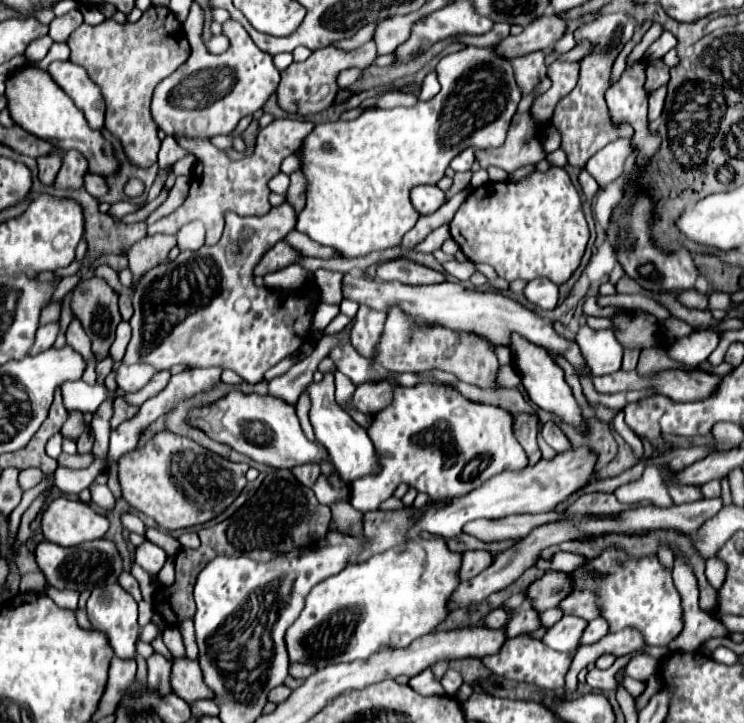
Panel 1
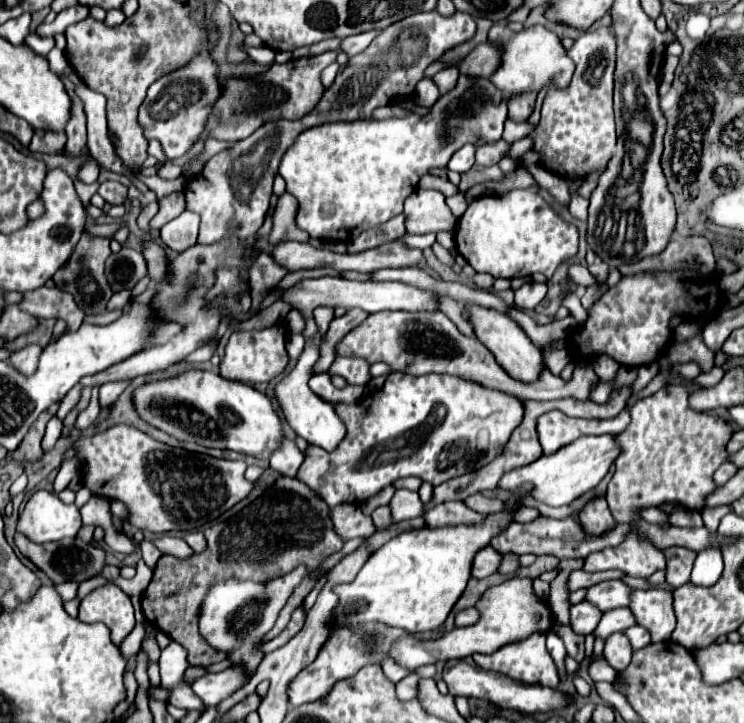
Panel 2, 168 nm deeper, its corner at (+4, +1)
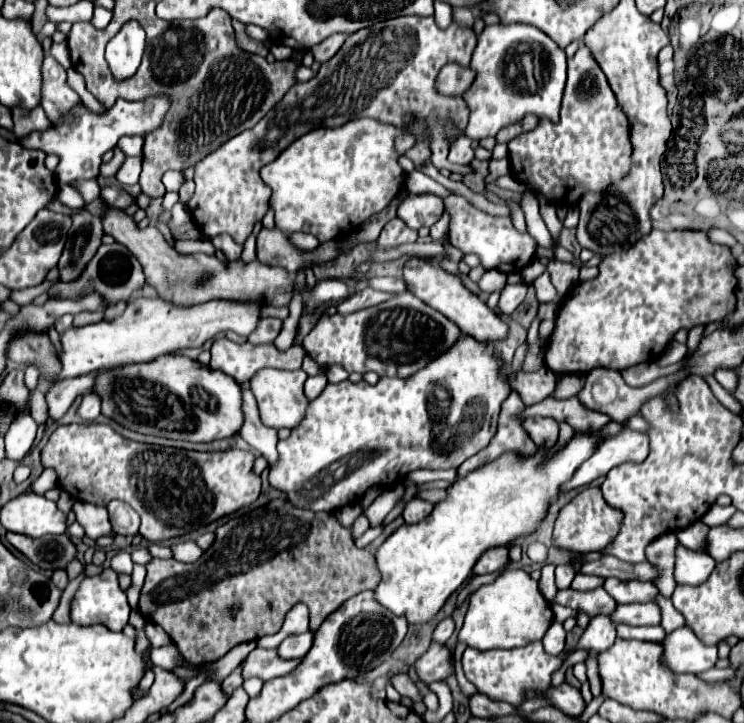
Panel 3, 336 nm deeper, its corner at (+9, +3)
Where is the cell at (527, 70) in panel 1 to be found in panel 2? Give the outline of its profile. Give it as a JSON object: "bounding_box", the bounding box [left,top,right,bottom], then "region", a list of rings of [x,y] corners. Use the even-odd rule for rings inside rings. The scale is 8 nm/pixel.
{"bounding_box":[508,95,536,123],"region":[[[516,95],[508,103],[508,119],[518,123],[526,121],[534,111],[534,103],[536,103],[536,95]]]}

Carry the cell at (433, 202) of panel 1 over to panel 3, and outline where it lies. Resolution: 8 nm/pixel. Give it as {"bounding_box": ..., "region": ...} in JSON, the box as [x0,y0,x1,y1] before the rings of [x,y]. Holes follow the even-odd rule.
{"bounding_box":[397,193,443,229],"region":[[[433,193],[421,195],[407,195],[401,205],[397,207],[397,217],[401,217],[411,229],[431,227],[439,221],[443,213],[443,201]]]}

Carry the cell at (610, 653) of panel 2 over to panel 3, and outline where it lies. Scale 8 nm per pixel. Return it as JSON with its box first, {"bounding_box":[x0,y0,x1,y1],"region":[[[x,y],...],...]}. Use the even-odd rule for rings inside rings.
{"bounding_box":[559,615,617,660],"region":[[[599,615],[599,617],[591,619],[591,623],[585,629],[585,633],[581,635],[579,643],[570,650],[565,649],[559,657],[564,660],[568,654],[577,651],[577,649],[588,649],[595,653],[601,653],[601,651],[609,649],[615,643],[615,639],[617,639],[615,625],[611,623],[611,619],[607,615]]]}

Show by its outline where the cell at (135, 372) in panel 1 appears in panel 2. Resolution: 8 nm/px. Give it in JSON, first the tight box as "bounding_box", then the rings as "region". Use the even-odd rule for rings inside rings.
{"bounding_box":[98,381,128,407],"region":[[[114,381],[114,383],[106,383],[106,385],[102,385],[100,391],[98,391],[100,407],[108,407],[108,405],[112,405],[112,403],[118,399],[118,395],[126,389],[126,385],[128,385],[128,381]]]}

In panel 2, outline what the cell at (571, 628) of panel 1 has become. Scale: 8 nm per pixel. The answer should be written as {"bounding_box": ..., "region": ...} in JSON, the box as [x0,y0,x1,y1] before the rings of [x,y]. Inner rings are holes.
{"bounding_box":[570,601,602,631],"region":[[[580,601],[580,603],[572,605],[570,617],[572,617],[574,631],[594,631],[602,617],[602,611],[590,601]]]}

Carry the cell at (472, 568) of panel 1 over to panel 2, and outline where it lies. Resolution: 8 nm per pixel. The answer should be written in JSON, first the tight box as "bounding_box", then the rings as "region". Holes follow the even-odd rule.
{"bounding_box":[472,547,502,579],"region":[[[484,547],[476,553],[474,557],[474,565],[472,565],[472,577],[476,579],[484,579],[488,575],[494,575],[500,567],[502,555],[498,551],[494,551],[492,547]]]}

